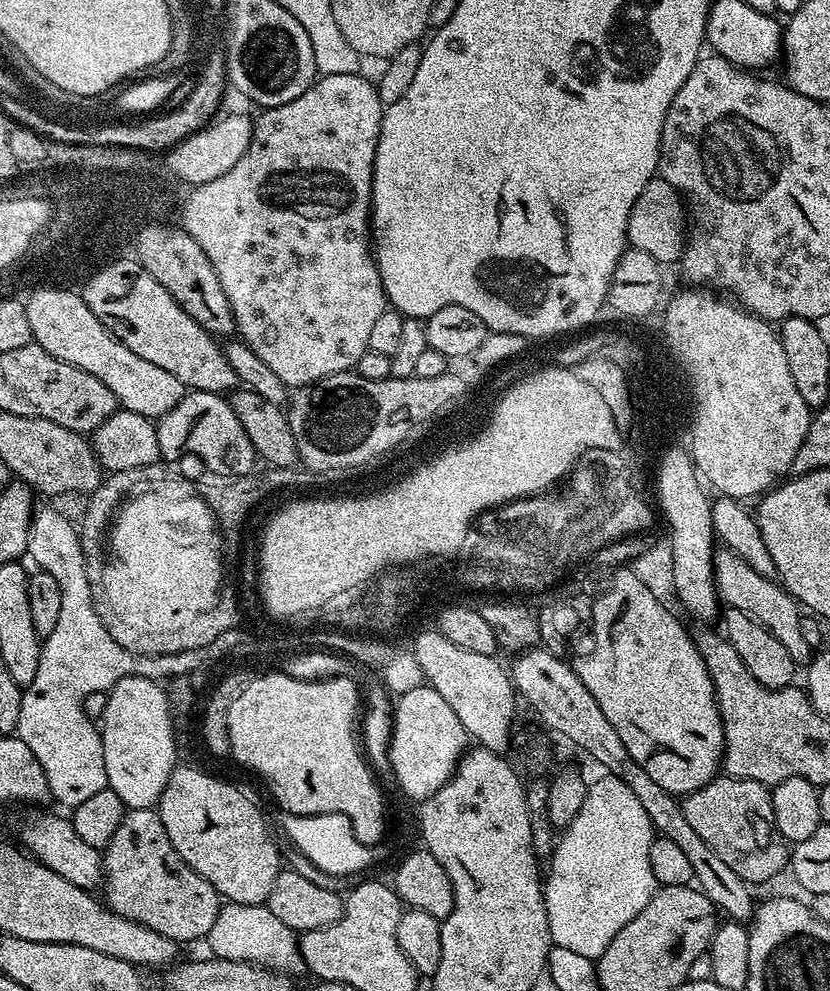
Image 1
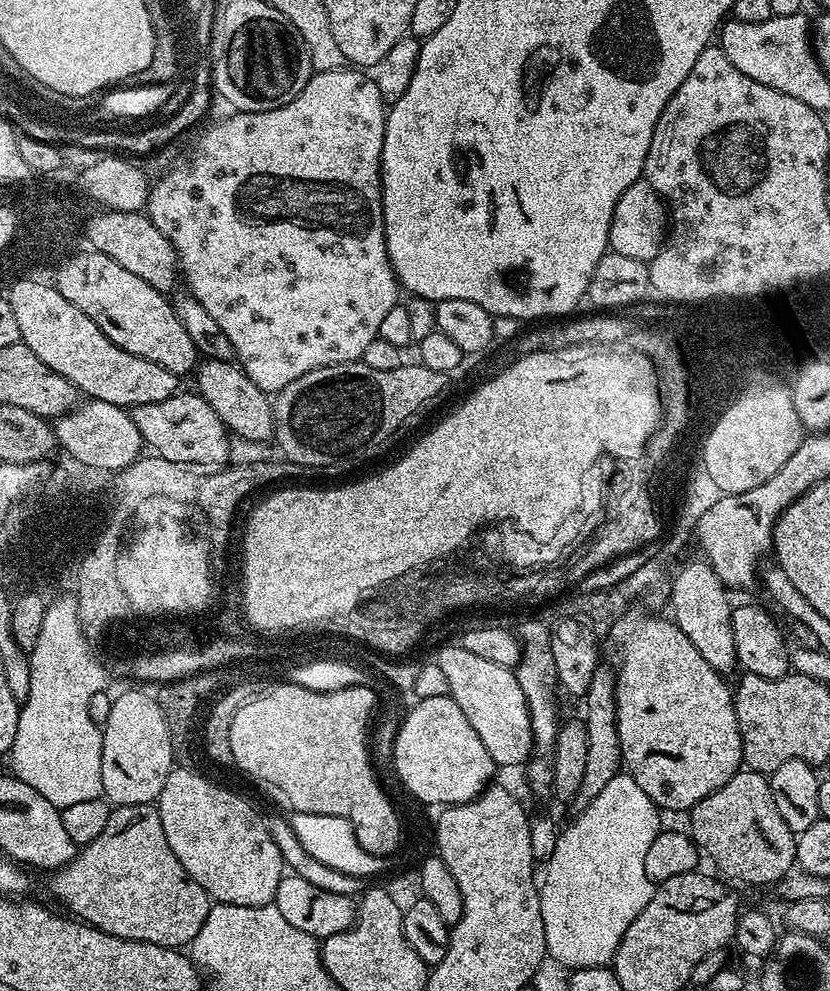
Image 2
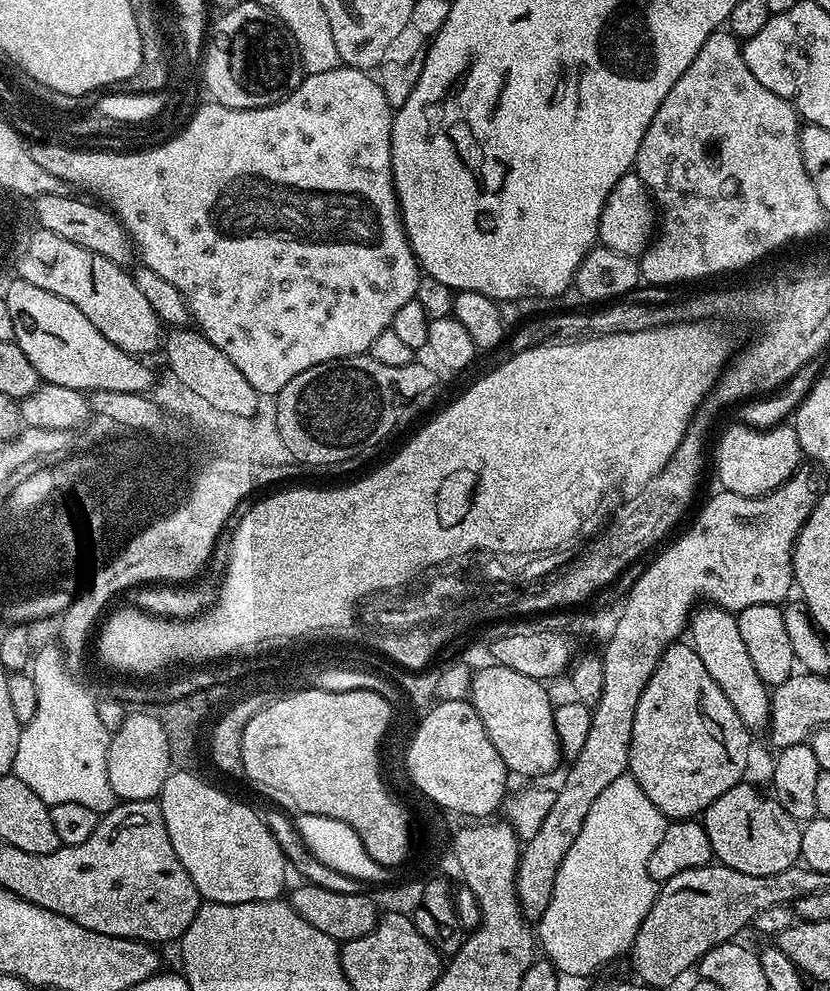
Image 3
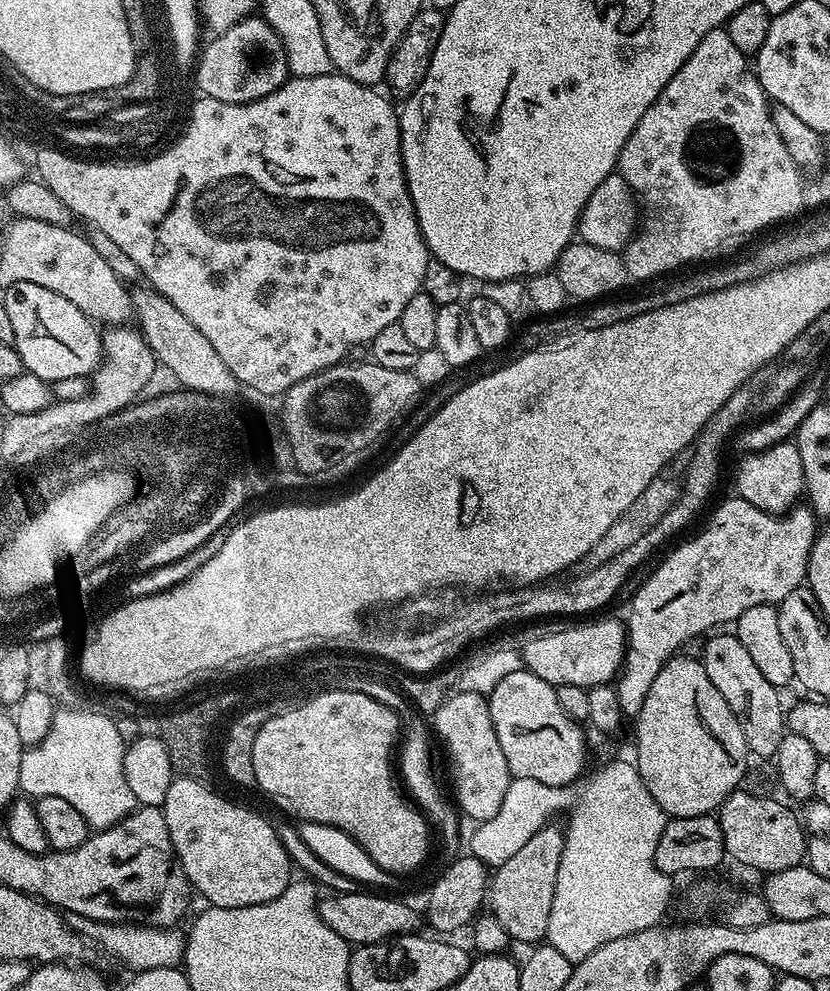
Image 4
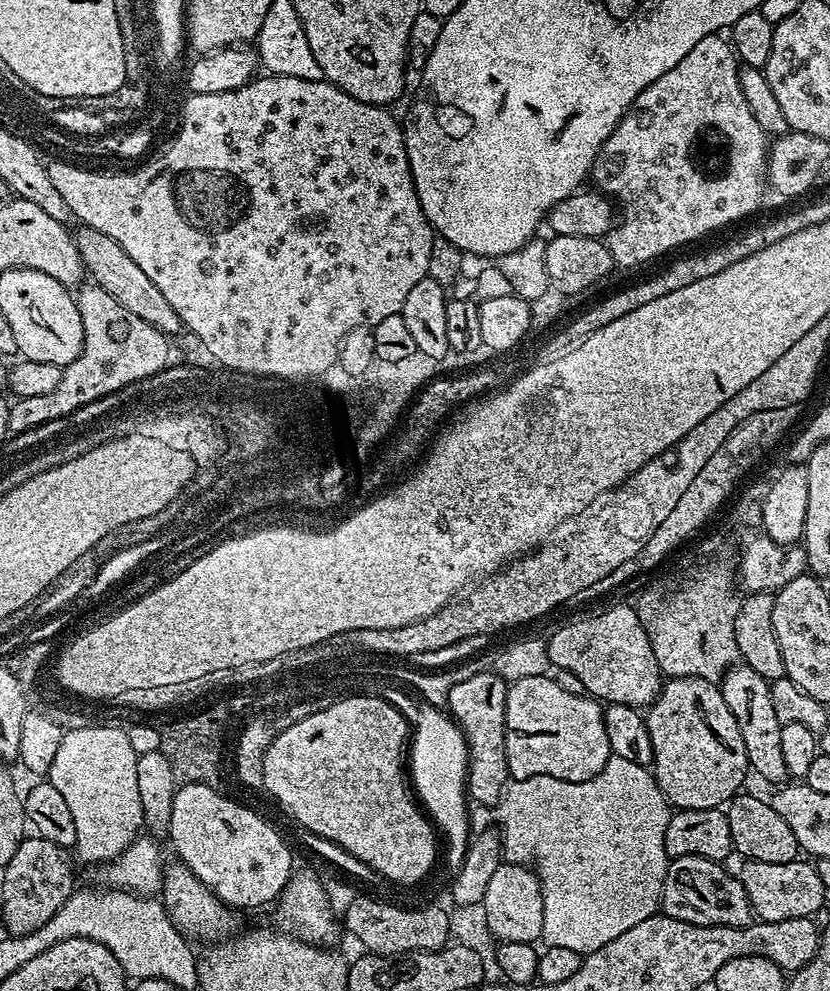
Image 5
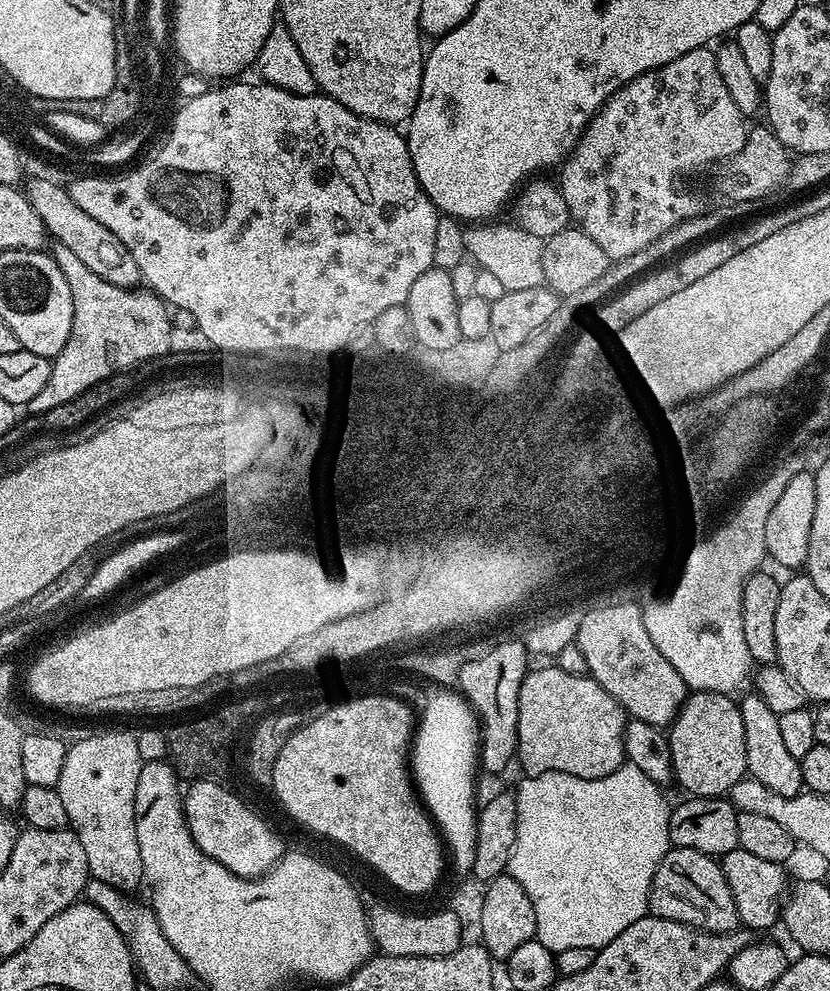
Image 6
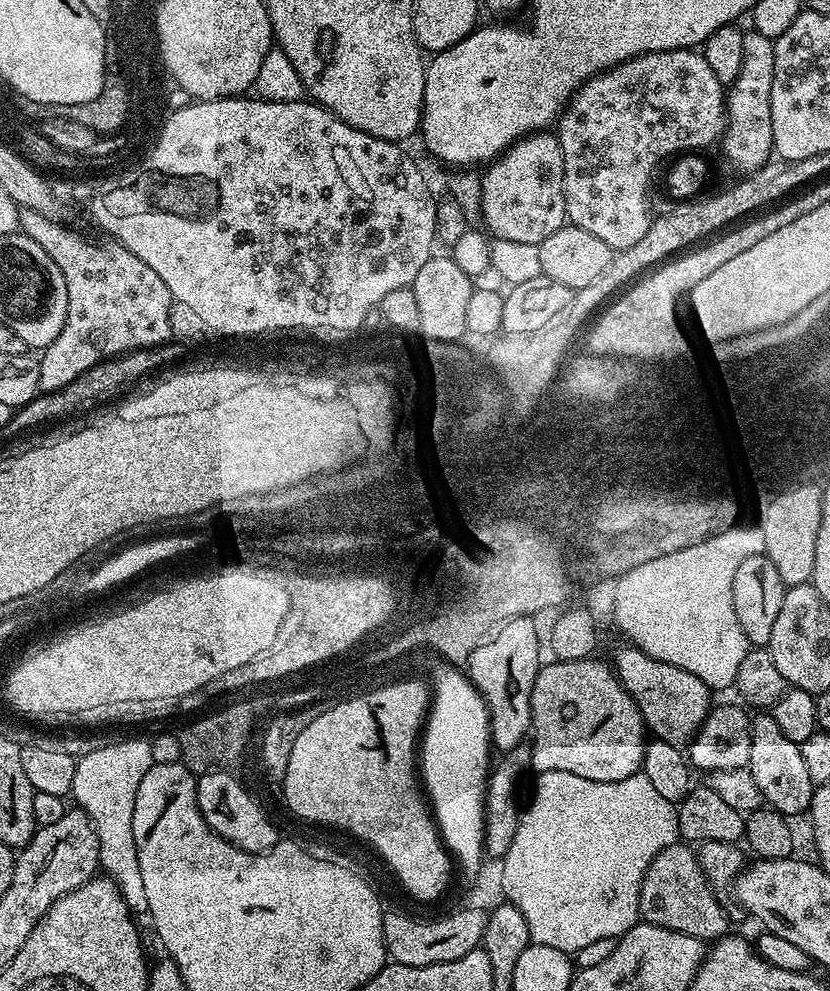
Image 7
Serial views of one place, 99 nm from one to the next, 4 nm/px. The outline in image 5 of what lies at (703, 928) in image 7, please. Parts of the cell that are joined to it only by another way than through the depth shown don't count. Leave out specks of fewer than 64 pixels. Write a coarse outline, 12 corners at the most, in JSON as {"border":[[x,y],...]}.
{"border":[[673,857],[661,913],[702,926],[746,926],[754,913],[719,861]]}

